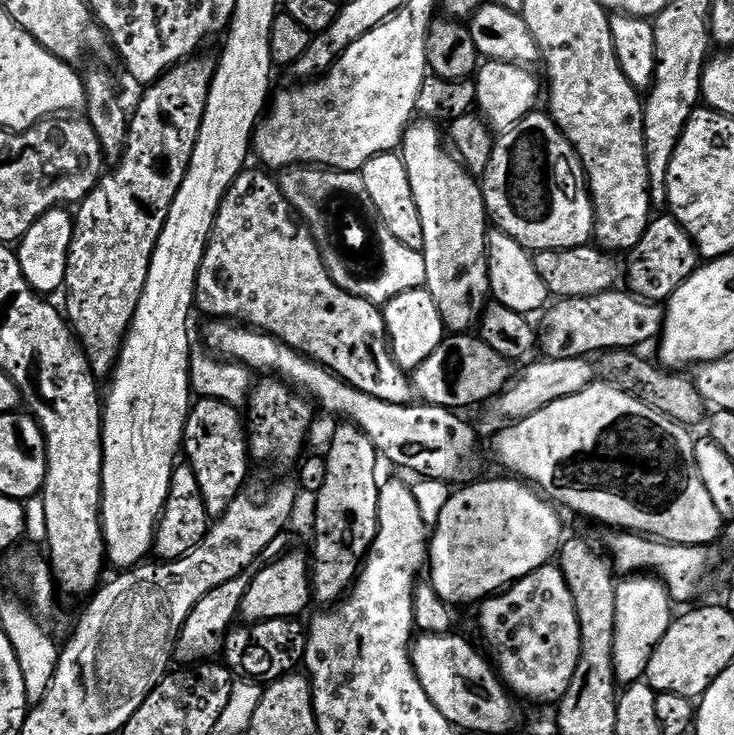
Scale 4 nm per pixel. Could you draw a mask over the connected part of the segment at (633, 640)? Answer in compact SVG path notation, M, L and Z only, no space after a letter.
M630 576L616 585L614 613L614 674L621 685L645 679L650 658L662 642L662 634L670 630L674 619L674 601L668 588L653 576Z

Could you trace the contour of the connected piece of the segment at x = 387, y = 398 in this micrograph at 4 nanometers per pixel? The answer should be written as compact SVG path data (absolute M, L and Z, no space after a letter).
M259 171L241 172L224 195L212 227L212 237L208 239L208 249L198 270L195 307L199 311L201 308L208 318L235 322L275 336L295 352L309 356L350 386L362 390L362 394L374 394L374 398L382 398L382 402L413 403L409 373L394 362L392 350L388 347L383 311L369 300L342 290L342 286L330 278L316 241L305 225L294 218L293 207L284 197L279 183L273 178L271 180L267 171Z

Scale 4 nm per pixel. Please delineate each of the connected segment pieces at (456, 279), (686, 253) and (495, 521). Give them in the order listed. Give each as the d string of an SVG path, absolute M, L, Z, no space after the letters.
M420 118L408 125L404 131L402 155L406 174L410 174L410 190L414 190L414 202L418 202L418 214L422 217L427 290L442 314L445 329L456 334L467 333L477 327L480 316L484 313L484 305L490 296L488 287L490 221L484 208L481 185L477 177L471 175L459 159L445 147L442 143L441 129L431 120Z
M660 214L649 219L647 230L631 252L627 253L626 260L627 291L642 300L653 302L667 301L674 290L678 290L678 286L682 286L686 278L693 276L702 264L700 251L694 246L690 234L686 234L683 226L670 214Z
M516 478L504 479L508 480L481 479L453 491L450 502L446 502L438 522L431 529L427 562L430 572L432 568L430 582L450 605L483 602L509 584L526 578L526 574L538 570L543 564L553 563L560 551L565 535L560 525L561 513L535 487Z

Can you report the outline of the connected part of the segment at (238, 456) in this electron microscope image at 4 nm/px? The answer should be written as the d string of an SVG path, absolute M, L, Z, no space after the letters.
M197 399L189 411L184 427L182 452L186 463L198 477L202 502L206 502L209 517L218 518L226 514L226 510L230 510L230 502L234 502L234 498L238 498L238 494L249 483L250 449L246 420L241 409L221 400Z

